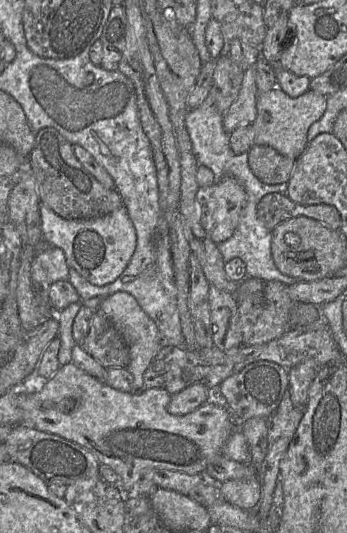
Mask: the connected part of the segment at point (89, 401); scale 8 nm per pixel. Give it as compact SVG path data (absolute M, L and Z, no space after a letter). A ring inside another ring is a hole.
M73 362L61 365L57 372L30 393L22 402L23 422L32 429L52 433L69 440L94 455L100 464L112 468L120 477L120 490L125 496L133 494L141 477L153 470L179 471L195 475L206 471L207 464L218 454L231 434L236 430L235 421L224 400L219 396L218 387L212 388L212 399L195 411L182 416L172 415L168 411L171 395L164 389L151 388L139 394L116 390L91 376ZM72 398L75 407L64 413L57 409L57 404Z

